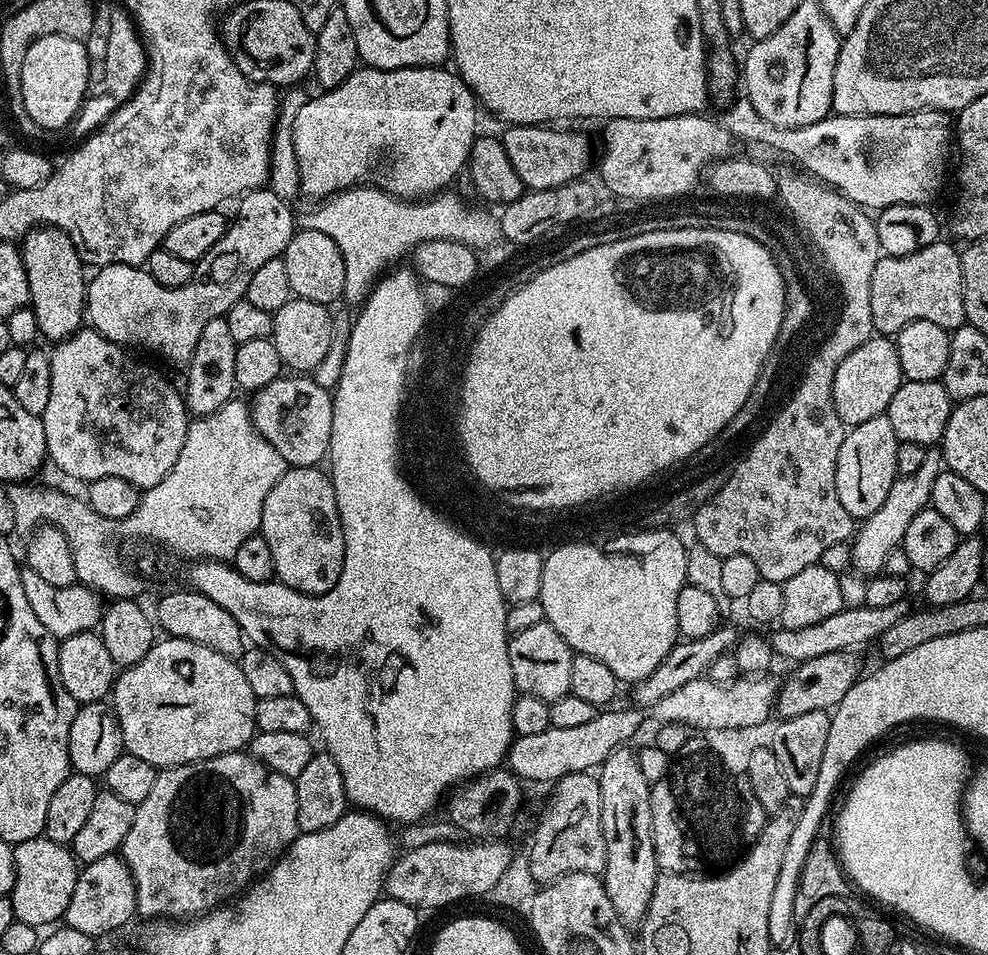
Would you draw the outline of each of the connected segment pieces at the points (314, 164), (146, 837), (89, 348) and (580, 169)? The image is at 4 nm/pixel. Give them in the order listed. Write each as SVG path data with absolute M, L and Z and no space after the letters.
M367 66L356 71L336 88L305 99L292 127L294 154L303 195L327 198L347 188L375 186L401 200L423 201L447 189L459 172L465 171L468 155L478 135L476 95L447 67L382 70Z
M247 751L227 752L209 760L157 771L150 795L136 805L122 858L136 883L136 910L144 918L167 914L195 918L219 908L264 875L301 833L298 794L291 776L283 776L258 762Z
M81 327L79 332L61 340L55 345L56 349L50 352L50 402L46 406L44 415L44 429L46 430L46 446L48 447L47 459L56 463L56 468L60 472L65 472L68 476L73 476L76 480L91 482L98 478L126 478L126 482L134 482L134 486L141 490L147 490L158 486L170 470L174 470L174 462L178 462L178 454L182 454L182 446L186 442L186 434L190 423L190 413L184 404L184 398L179 387L176 388L159 372L156 368L151 368L148 364L143 364L140 360L135 360L133 353L127 347L110 342L102 334L98 334L92 327Z
M517 124L515 126L505 127L502 135L502 143L514 170L518 170L518 178L522 178L525 189L537 192L543 188L553 188L570 183L571 180L581 179L588 168L588 163L593 163L594 152L592 156L592 144L583 136L576 132L559 132L556 126L537 126L534 124Z

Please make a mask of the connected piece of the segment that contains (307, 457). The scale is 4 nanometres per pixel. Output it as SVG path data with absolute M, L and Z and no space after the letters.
M281 374L251 397L250 411L254 426L282 454L285 465L293 468L314 468L330 452L332 429L332 392L318 386L308 374Z

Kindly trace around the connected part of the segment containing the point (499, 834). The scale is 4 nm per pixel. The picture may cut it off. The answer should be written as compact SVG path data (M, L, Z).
M501 766L485 772L483 776L457 787L447 797L448 816L452 824L460 832L465 832L465 837L475 838L477 841L494 840L507 837L507 832L512 828L512 819L524 800L521 781L507 767Z

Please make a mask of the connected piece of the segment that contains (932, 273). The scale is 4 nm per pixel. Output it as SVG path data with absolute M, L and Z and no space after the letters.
M941 238L930 246L905 256L881 255L878 266L874 266L874 276L870 278L870 314L874 318L876 332L880 334L895 334L901 332L910 322L925 320L934 322L934 326L942 326L955 330L966 322L966 306L963 305L963 272L961 253L955 243L947 244L947 239Z

